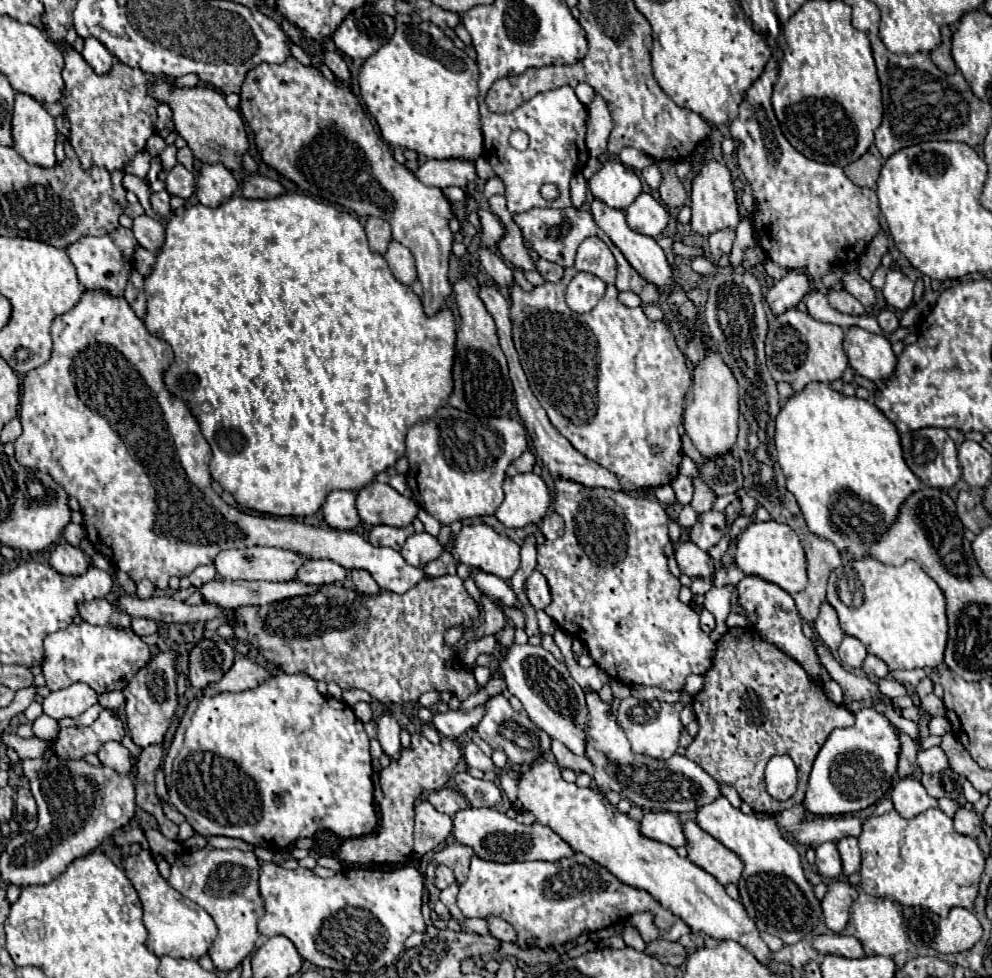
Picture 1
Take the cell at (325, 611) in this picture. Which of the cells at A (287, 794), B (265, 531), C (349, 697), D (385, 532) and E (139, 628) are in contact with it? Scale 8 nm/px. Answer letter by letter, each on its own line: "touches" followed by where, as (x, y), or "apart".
A: touches (298, 673)
B: touches (404, 591)
C: touches (360, 689)
D: apart
E: touches (148, 618)

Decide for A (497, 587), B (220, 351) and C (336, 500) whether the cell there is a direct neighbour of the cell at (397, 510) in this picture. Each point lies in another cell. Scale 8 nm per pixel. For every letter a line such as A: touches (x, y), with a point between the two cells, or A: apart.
A: apart
B: touches (366, 485)
C: touches (357, 508)

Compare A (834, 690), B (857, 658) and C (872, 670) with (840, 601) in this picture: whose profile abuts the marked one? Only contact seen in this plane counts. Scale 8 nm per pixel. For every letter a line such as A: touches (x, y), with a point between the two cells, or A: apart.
A: apart
B: touches (859, 641)
C: touches (882, 660)

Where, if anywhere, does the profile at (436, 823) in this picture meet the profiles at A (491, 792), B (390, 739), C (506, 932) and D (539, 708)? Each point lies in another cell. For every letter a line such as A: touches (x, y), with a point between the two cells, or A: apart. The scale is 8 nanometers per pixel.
A: apart
B: apart
C: apart
D: apart

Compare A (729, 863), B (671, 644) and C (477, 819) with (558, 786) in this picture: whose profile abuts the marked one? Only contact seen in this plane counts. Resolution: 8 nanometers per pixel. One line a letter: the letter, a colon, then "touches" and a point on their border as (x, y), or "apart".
A: touches (706, 871)
B: apart
C: touches (557, 834)

